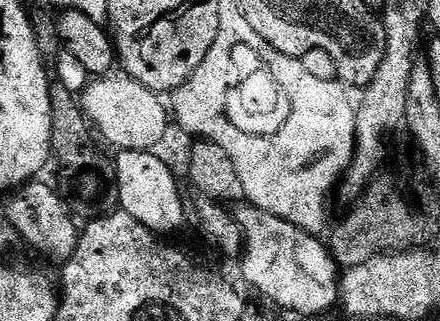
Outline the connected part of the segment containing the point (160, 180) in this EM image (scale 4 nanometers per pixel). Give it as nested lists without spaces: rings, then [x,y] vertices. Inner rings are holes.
[[[118,151],[115,156],[115,196],[121,199],[120,211],[131,214],[135,222],[143,222],[158,234],[177,232],[185,224],[185,204],[181,201],[181,188],[173,177],[173,172],[160,160],[148,152]]]

